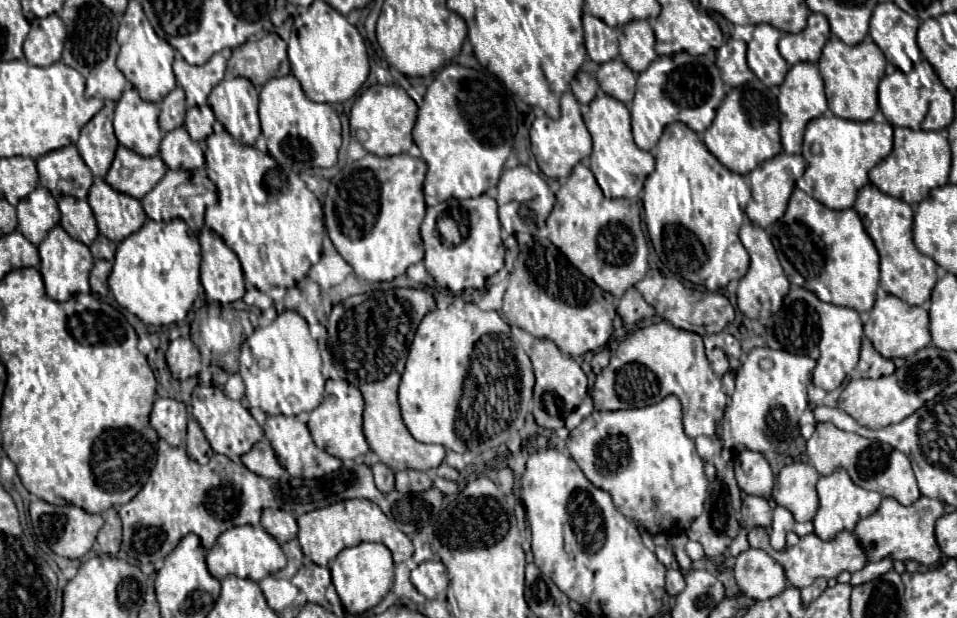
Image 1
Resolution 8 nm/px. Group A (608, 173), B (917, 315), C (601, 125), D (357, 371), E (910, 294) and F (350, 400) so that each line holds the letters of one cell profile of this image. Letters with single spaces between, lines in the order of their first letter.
A C
B
D
E
F

